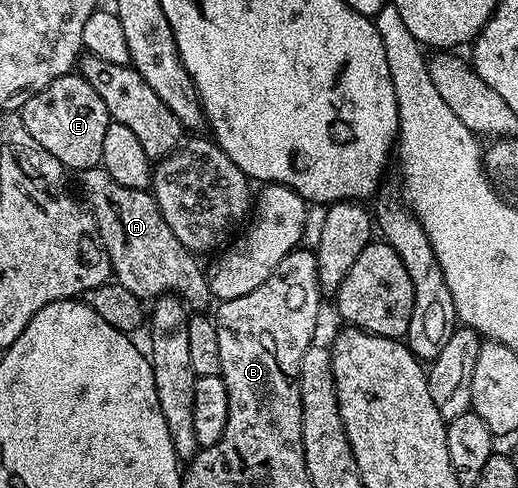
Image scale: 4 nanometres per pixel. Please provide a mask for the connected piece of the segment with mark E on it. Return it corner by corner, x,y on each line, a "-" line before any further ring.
73,71
64,73
59,79
47,83
43,91
31,95
19,112
23,127
31,131
31,139
35,139
39,147
51,151
51,155
55,155
66,170
93,171
101,165
103,137
111,118
107,107
103,107
103,99
95,95
95,87
91,87
84,77

